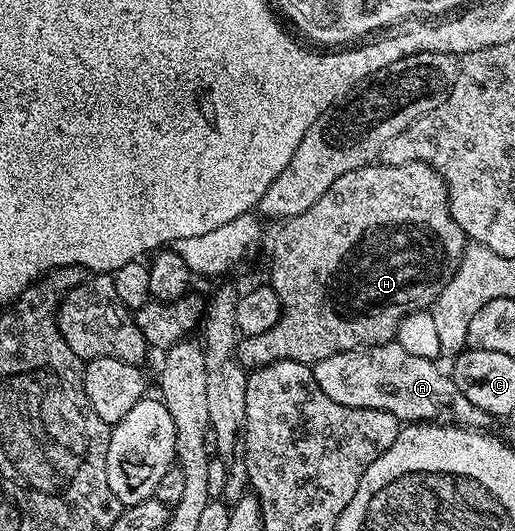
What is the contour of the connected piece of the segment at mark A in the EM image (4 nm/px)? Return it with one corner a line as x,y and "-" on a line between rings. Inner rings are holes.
398,342
380,343
376,347
357,347
354,351
343,351
332,355
329,359
318,361
312,367
312,376
318,381
320,388
325,391
332,401
338,401
347,407
369,407
382,409
386,413
394,413
405,424
420,425
425,421
451,421
465,429
480,429
484,422
489,422
490,416
478,409
478,405
470,405
458,389
456,380
447,370
444,371
436,364
435,358
427,355
406,353

